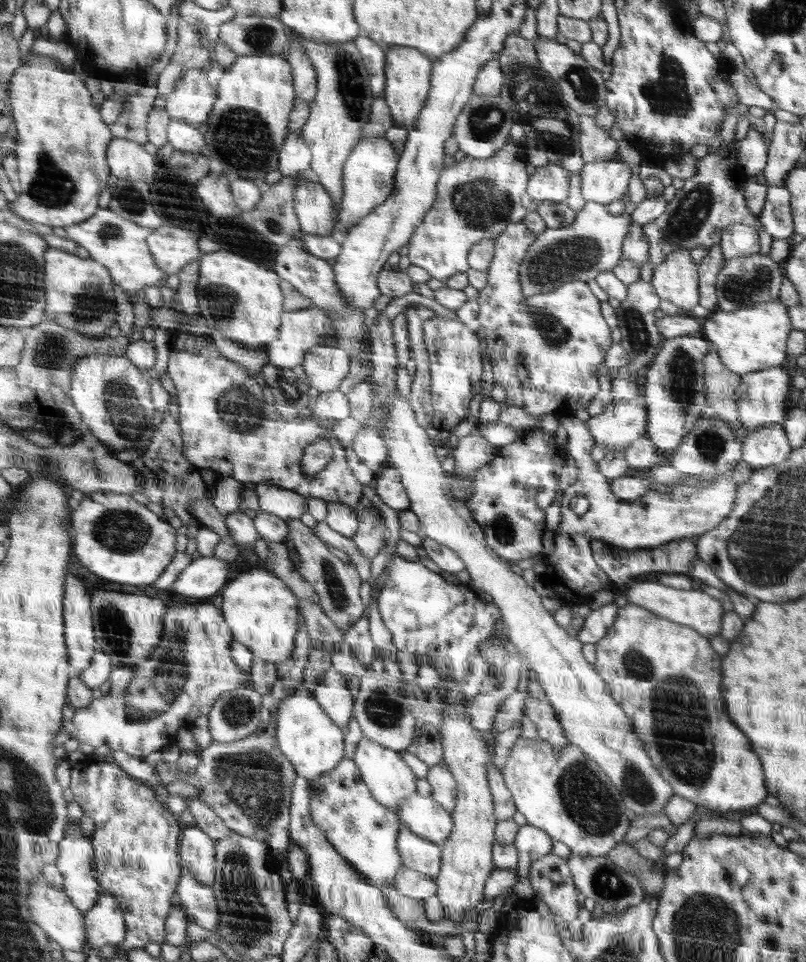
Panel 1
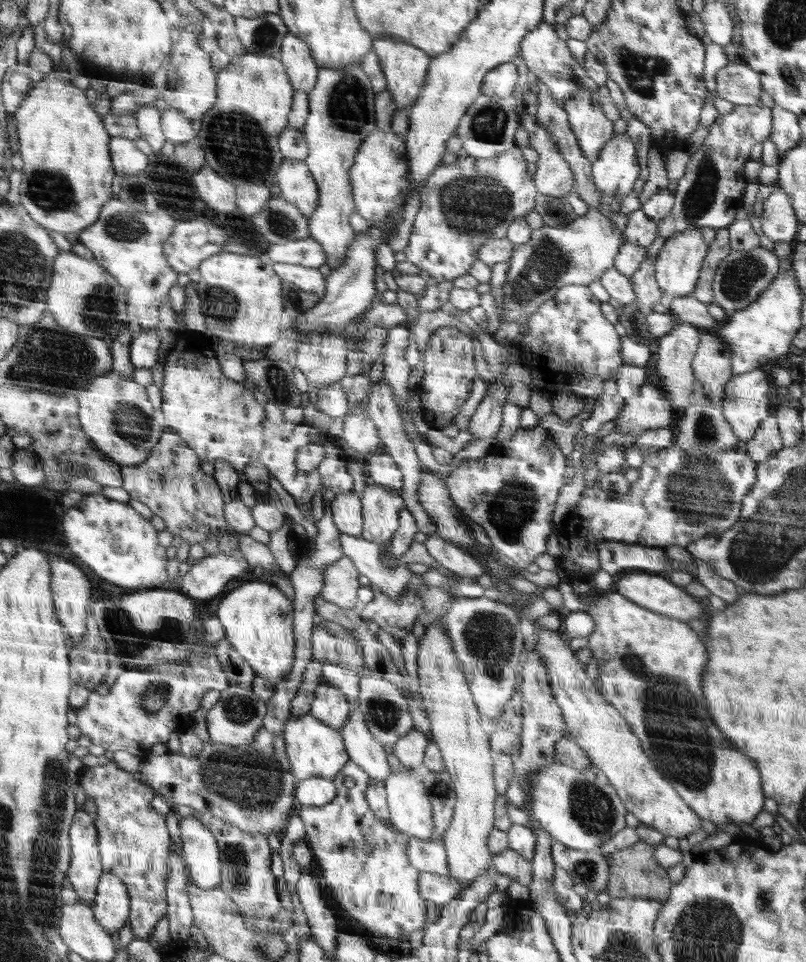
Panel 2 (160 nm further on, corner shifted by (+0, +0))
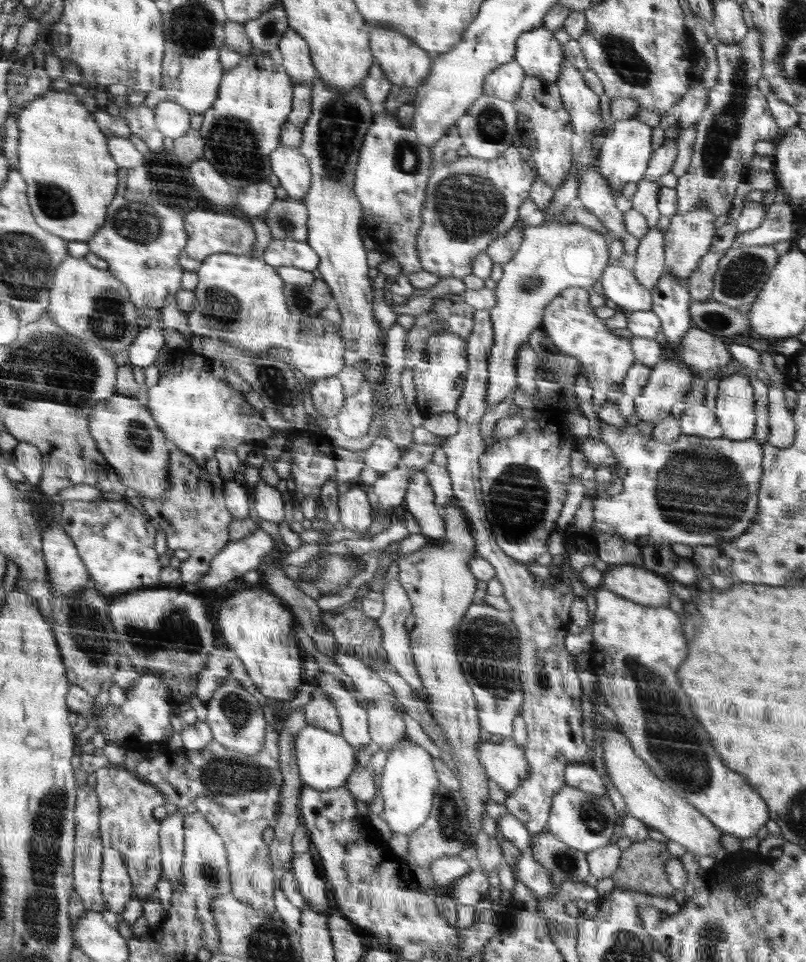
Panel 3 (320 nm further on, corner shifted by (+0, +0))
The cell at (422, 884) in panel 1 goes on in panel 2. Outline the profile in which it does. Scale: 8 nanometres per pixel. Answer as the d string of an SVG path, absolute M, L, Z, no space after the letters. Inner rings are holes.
M421 872L419 883L422 896L440 907L454 900L466 887L454 876L440 876L431 872Z

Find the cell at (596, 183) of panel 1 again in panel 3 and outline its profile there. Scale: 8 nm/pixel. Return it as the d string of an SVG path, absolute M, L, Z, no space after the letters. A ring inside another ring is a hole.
M632 117L613 122L602 137L597 170L614 190L622 190L628 182L638 182L646 172L652 151L652 127Z

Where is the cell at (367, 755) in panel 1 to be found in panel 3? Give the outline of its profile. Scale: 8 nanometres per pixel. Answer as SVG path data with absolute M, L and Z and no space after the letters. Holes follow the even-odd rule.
M319 671L315 674L317 688L323 690L329 701L337 707L341 719L341 735L350 743L354 750L364 748L370 741L367 711L360 708L359 702L354 698L354 693L330 673Z

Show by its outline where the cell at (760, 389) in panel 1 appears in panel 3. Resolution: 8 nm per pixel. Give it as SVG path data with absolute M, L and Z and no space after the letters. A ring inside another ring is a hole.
M730 375L721 378L713 412L720 423L722 437L746 440L755 434L755 398L750 377Z

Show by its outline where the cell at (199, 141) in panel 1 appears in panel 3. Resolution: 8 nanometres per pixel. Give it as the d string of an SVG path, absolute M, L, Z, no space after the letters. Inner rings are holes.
M166 100L159 102L154 110L155 123L161 134L170 139L185 137L190 128L191 112L179 103Z

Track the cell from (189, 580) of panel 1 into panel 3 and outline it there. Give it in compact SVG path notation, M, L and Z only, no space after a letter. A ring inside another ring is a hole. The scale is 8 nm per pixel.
M257 529L250 536L246 536L238 541L229 542L229 544L212 560L210 570L199 580L201 588L218 588L238 576L243 576L246 572L258 570L258 566L262 563L262 559L266 555L271 554L275 543L272 536L262 529Z

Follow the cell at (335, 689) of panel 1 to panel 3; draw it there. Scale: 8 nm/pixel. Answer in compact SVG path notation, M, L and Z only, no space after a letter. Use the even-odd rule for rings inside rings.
M317 688L303 709L305 710L307 724L333 731L334 734L343 732L337 707L329 701L329 696L323 690Z

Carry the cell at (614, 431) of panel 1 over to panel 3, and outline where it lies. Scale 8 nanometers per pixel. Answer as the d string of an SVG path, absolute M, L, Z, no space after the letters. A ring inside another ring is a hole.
M674 359L662 360L651 367L647 385L635 400L635 413L641 422L656 424L664 420L676 402L685 401L695 377L688 365Z

